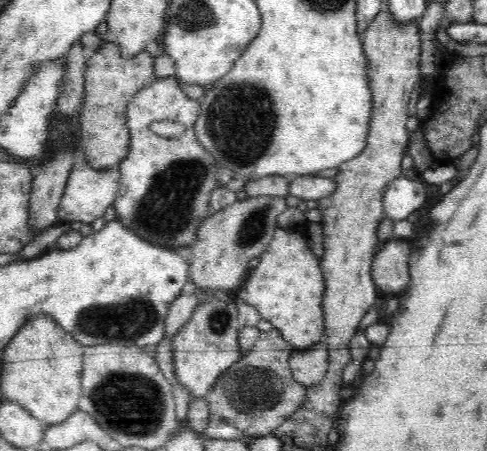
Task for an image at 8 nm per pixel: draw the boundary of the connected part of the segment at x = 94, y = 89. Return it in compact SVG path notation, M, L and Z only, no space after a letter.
M104 42L97 52L89 53L84 74L83 104L79 115L79 132L82 134L79 148L85 154L86 161L89 166L93 167L93 170L118 167L129 154L130 132L126 123L127 109L129 102L139 90L143 90L145 86L157 80L153 74L153 54L144 51L133 58L124 58L120 54L117 43L113 42Z

